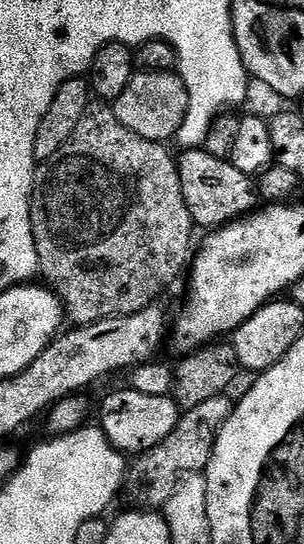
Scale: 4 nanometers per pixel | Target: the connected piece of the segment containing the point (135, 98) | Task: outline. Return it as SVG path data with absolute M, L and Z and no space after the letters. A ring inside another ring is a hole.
M137 71L131 76L129 87L121 91L121 95L115 102L113 108L117 119L129 131L141 135L143 139L167 143L178 134L179 125L187 117L187 104L189 95L187 88L178 72L150 72Z

